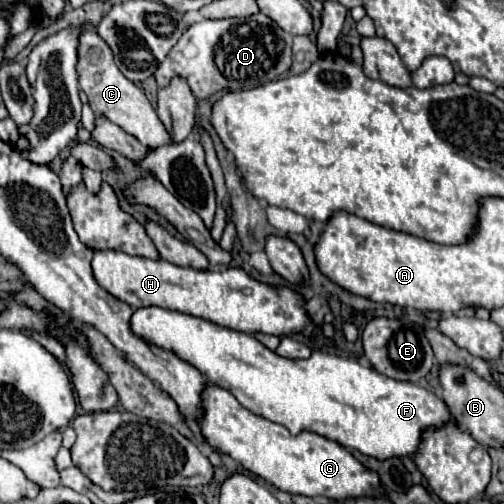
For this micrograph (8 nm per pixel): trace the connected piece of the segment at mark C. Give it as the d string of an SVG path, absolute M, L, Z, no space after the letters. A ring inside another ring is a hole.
M96 31L82 33L82 37L80 37L78 75L80 75L80 87L88 95L90 107L96 113L96 117L106 117L108 121L120 125L128 135L136 137L144 147L150 147L152 151L172 143L166 127L158 119L158 115L156 115L152 103L146 99L144 91L122 75L122 71L116 67L116 63L112 59L112 49Z

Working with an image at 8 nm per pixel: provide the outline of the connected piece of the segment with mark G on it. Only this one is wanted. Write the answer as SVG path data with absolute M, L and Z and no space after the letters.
M208 385L208 389L202 395L202 407L206 409L206 413L200 427L210 447L230 455L248 471L260 475L264 481L268 481L284 493L304 497L322 495L334 501L382 493L380 477L376 477L372 469L356 461L356 457L348 449L308 431L302 431L300 435L290 435L290 431L284 425L268 421L244 409L236 401L236 397L226 389Z

